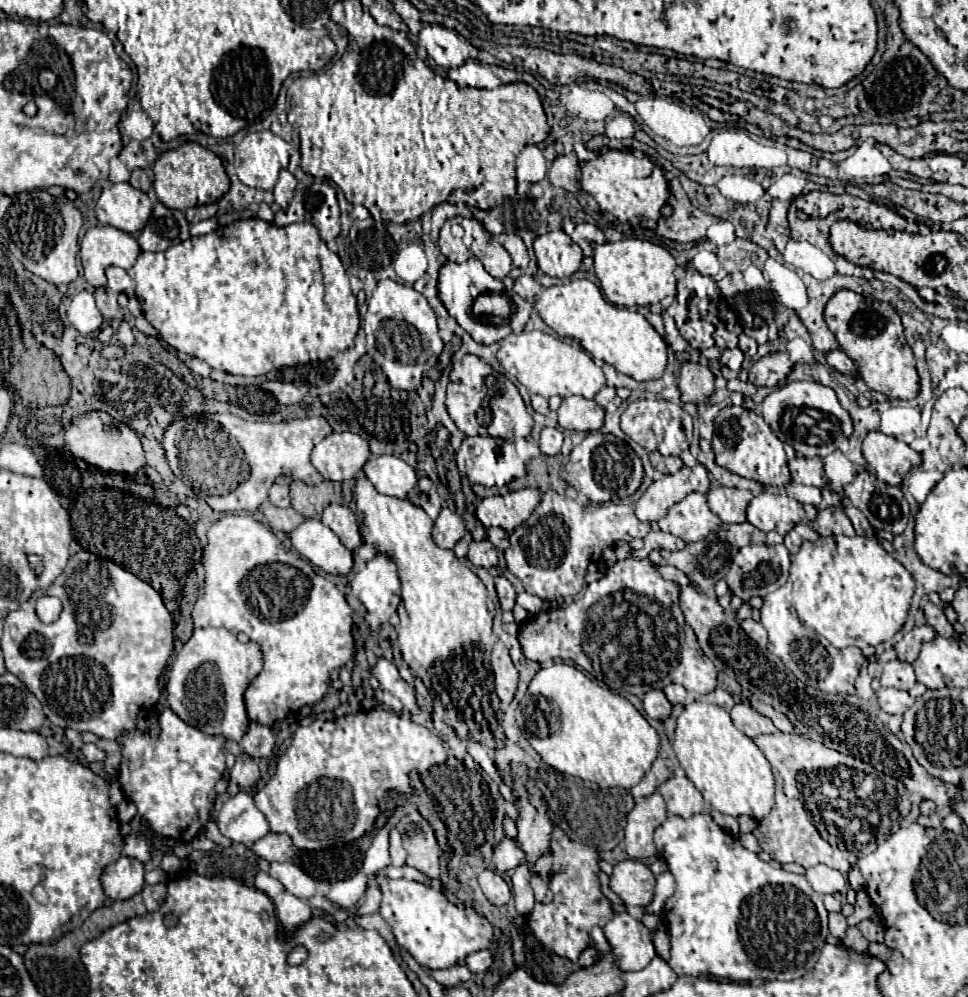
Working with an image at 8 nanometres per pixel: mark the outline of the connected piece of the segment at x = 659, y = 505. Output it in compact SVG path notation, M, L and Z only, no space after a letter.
M696 465L694 469L682 467L674 475L666 475L662 479L652 481L652 485L646 489L646 493L636 503L636 515L642 521L656 523L666 515L668 507L682 501L688 493L708 493L710 479L708 469L704 465Z

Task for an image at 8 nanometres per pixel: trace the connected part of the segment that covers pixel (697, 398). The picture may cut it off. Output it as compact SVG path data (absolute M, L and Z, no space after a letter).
M684 363L678 375L682 403L702 403L714 393L714 375L700 363Z

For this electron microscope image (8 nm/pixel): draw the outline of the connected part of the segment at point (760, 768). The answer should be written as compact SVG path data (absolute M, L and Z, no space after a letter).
M692 701L676 719L674 753L686 777L696 785L716 811L726 815L750 815L762 819L774 805L774 777L762 751L734 723L724 707Z

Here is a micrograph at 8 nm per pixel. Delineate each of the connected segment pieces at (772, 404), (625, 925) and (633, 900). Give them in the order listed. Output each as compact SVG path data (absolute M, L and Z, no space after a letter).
M792 381L784 387L774 389L762 401L762 417L770 429L780 439L780 407L818 407L824 413L838 418L845 437L853 432L853 422L849 413L840 407L836 393L830 387L824 387L816 381Z
M618 913L610 919L604 927L604 935L622 971L644 969L656 955L650 931L628 913Z
M622 861L614 865L614 873L610 877L610 889L626 903L646 907L654 895L656 877L652 871L638 861Z

